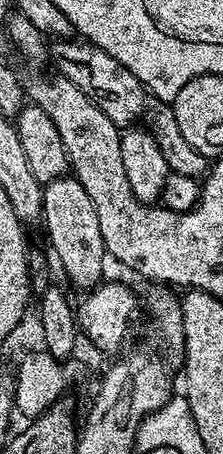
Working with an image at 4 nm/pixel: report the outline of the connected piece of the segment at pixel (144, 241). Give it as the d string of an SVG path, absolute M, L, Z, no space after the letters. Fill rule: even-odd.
M51 74L40 76L26 84L26 96L46 112L50 122L62 138L62 146L68 155L71 175L82 182L82 190L90 194L94 211L98 214L98 226L102 228L104 251L120 264L133 268L140 276L152 280L148 282L171 282L180 267L176 261L178 252L178 226L174 212L163 206L143 204L130 190L126 178L126 166L122 166L121 129L116 127L74 82L65 76Z

